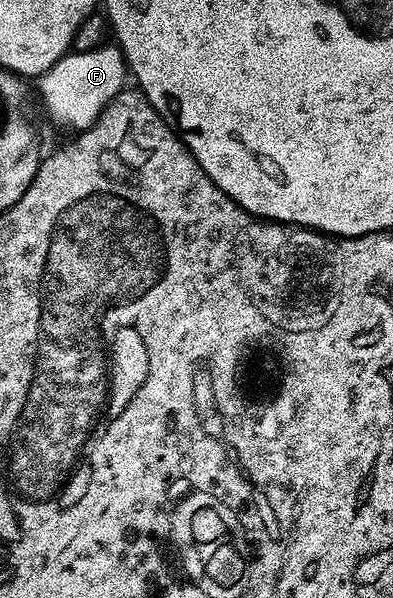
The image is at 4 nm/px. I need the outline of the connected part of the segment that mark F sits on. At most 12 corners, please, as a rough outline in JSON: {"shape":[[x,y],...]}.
{"shape":[[117,45],[71,50],[36,91],[56,122],[95,124],[127,86]]}

